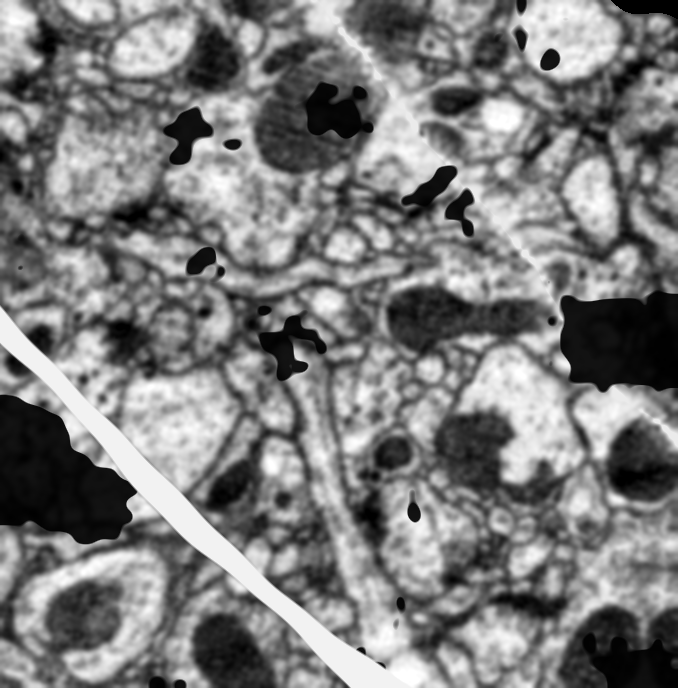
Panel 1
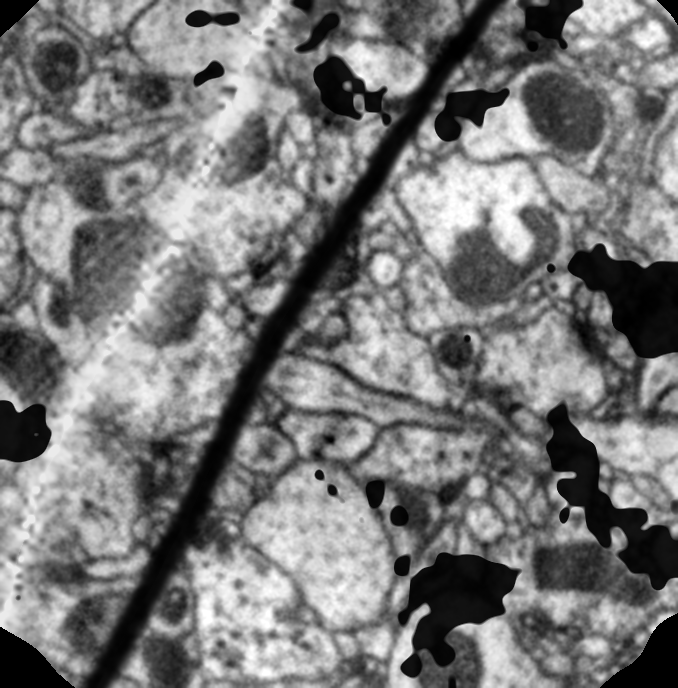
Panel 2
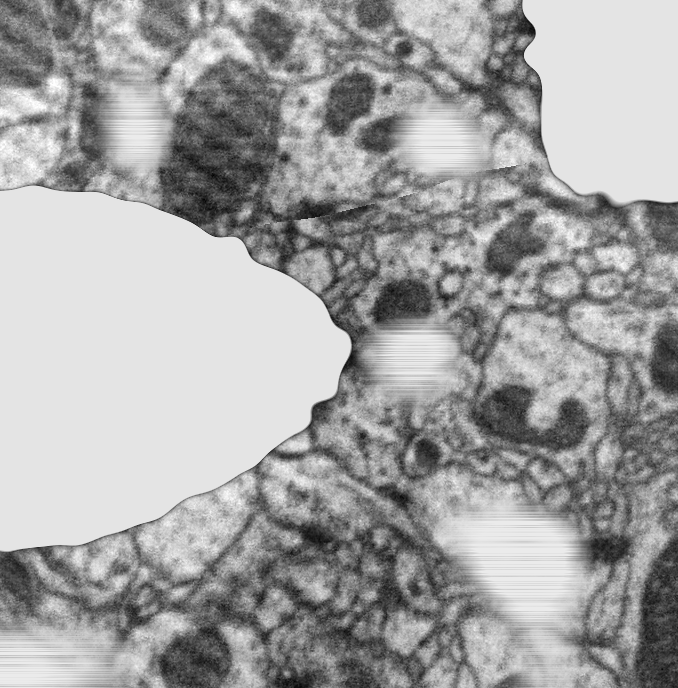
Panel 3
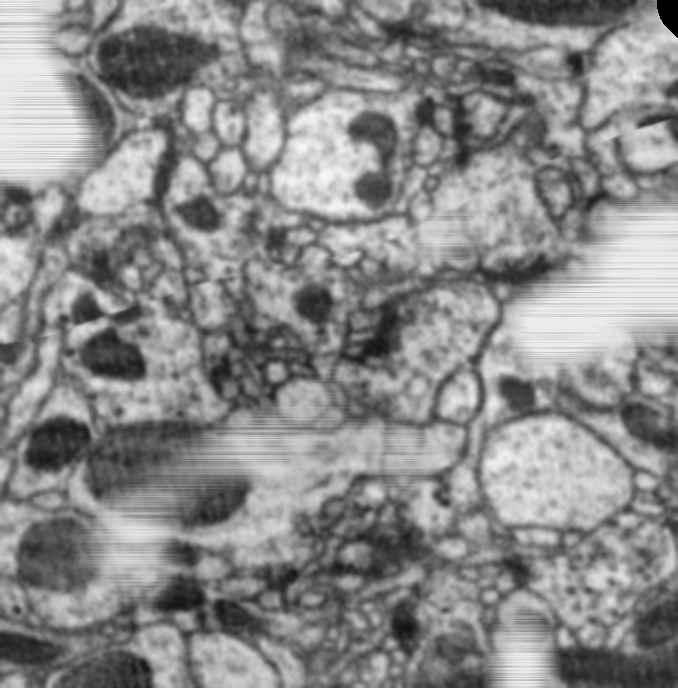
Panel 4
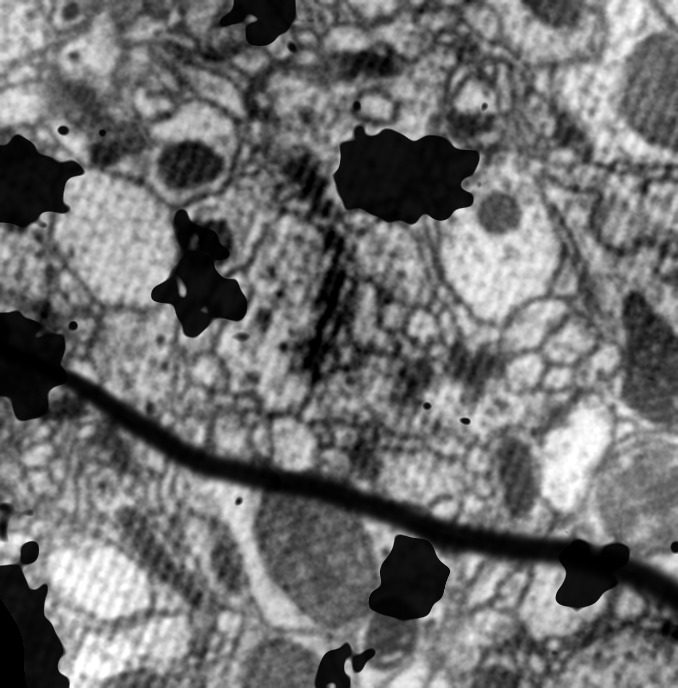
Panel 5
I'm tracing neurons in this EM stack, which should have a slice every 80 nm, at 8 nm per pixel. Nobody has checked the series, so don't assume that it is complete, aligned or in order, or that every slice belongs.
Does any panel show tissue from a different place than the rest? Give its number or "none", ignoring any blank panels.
none

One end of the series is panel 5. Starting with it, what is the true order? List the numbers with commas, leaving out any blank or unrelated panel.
5, 4, 3, 2, 1

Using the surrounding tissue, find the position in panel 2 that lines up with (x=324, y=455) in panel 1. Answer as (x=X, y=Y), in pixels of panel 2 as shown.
(x=422, y=409)

